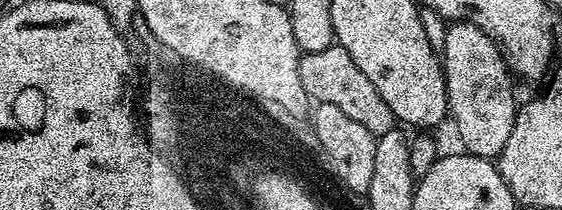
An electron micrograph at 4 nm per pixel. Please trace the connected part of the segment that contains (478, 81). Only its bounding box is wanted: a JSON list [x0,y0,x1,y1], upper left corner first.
[441,20,517,160]

